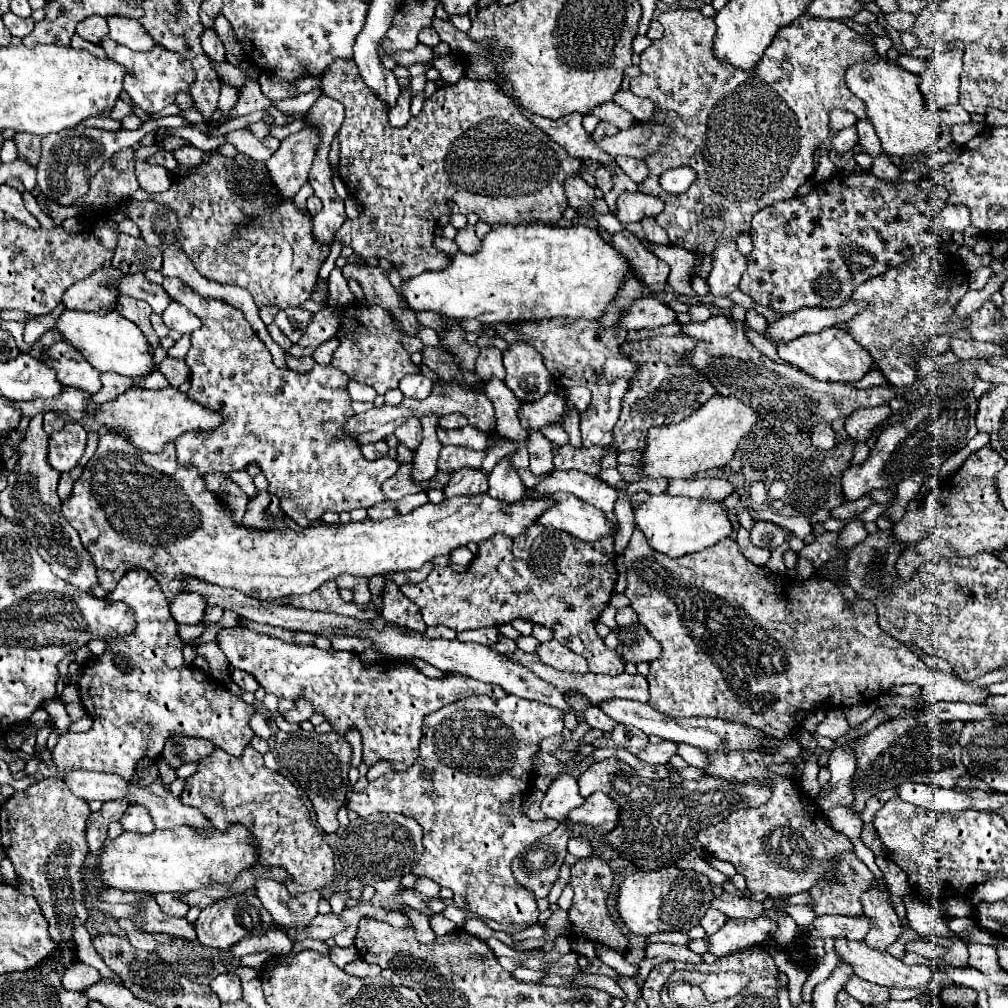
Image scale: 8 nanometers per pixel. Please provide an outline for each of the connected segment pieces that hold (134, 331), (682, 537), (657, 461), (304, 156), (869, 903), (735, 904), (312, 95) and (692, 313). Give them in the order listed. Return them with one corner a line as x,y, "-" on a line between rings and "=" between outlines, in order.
64,310
64,314
56,324
56,330
62,332
66,342
76,350
80,350
84,358
100,372
116,372
126,378
136,378
136,376
148,376
150,372
156,370
156,364
148,352
146,336
134,322
122,318
116,310
104,316
96,312
=
670,494
650,496
648,500
636,504
634,526
642,530
652,550
662,552
670,558
680,558
692,552
700,552
732,534
732,522
728,520
726,510
720,502
696,500
688,496
670,496
=
712,396
700,410
690,418
664,428
648,430
646,448
642,450
640,476
642,478
690,478
704,470
714,470
726,466
734,450
752,426
756,424
756,412
750,406
744,406
736,398
=
306,126
302,132
284,138
280,148
266,162
274,194
280,200
294,200
302,184
308,180
308,170
312,166
316,148
318,134
=
870,884
870,888
862,892
860,902
864,914
874,922
874,928
866,934
864,942
868,942
868,946
886,950
886,946
896,942
896,938
900,936
900,920
894,914
894,904
888,890
884,886
=
734,894
716,896
712,900
712,908
720,910
726,916
736,918
736,920
754,920
754,918
764,916
764,910
766,910
764,902
758,902
758,900
752,900
752,898
740,898
740,896
734,896
=
322,90
300,94
296,98
284,98
284,100
272,100
272,106
282,114
306,114
308,108
314,104
314,100
322,94
=
701,303
691,306
688,315
692,322
704,322
711,317
708,307

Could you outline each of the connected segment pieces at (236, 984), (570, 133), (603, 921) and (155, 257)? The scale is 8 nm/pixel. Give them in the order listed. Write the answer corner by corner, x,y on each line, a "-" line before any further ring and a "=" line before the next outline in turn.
232,972
220,974
210,982
212,992
220,998
220,1002
238,1002
242,1000
242,986
240,986
240,978
=
526,114
526,116
542,132
552,136
556,140
556,144
560,144
564,150
568,150
570,156
576,156
576,158
582,158
582,160
586,160
586,158
598,160
600,164
610,162
610,156
604,150
596,148
592,138
586,134
580,114
570,114
568,118
560,118
560,122
552,122
552,120
540,118
536,114
534,116
=
582,858
572,866
572,884
576,884
576,896
568,910
568,920
572,926
570,938
576,936
576,938
600,942
616,952
624,952
630,948
630,940
628,936
624,936
618,922
614,922
606,906
606,898
610,894
612,882
614,882
614,872
608,866
608,862
602,858
=
120,234
118,246
112,256
112,268
130,274
162,268
162,254
154,246
148,246
142,238

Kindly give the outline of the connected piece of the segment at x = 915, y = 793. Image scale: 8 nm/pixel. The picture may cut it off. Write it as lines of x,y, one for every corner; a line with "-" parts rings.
904,782
904,786
898,788
898,796
902,800
908,800
916,806
924,806
934,812
944,814
958,814
962,810
976,810
976,812
996,812
1006,802
1002,796
990,796
990,798
968,798
962,796
956,790
944,790
934,788
926,784
912,784

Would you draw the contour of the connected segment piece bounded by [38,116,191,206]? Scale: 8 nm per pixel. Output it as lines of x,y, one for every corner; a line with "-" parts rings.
168,116
149,120
136,132
130,132
124,128
120,128
118,132
106,132
106,130
86,128
80,124
72,130
62,130
60,134
48,134
42,138
42,160
38,164
38,188
48,200
54,200
62,206
72,206
88,192
90,178
102,168
104,162
108,162
108,158
112,158
112,154
116,154
122,148
138,144
148,132
156,131
160,127
178,128
190,127
190,125
191,123
181,116

